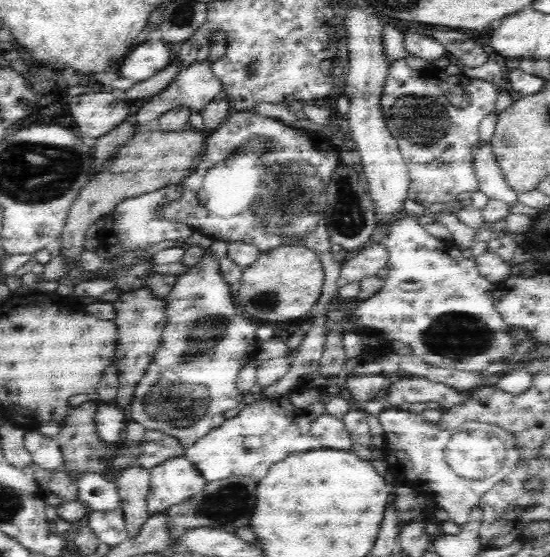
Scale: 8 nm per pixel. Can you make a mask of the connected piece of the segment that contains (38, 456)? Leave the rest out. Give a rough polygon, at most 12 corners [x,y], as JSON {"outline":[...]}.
{"outline":[[38,429],[25,432],[32,462],[53,470],[61,464],[54,438]]}

